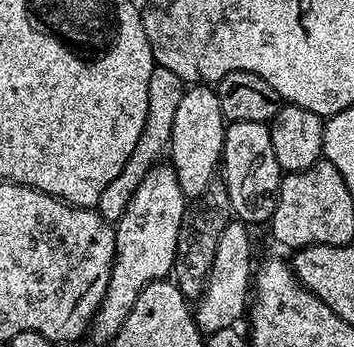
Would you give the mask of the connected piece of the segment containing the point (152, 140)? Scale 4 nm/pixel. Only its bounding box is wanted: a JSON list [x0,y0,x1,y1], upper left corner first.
[97,66,185,222]

